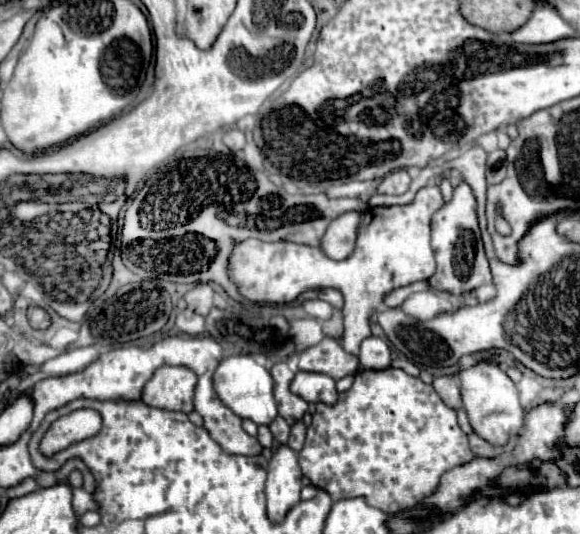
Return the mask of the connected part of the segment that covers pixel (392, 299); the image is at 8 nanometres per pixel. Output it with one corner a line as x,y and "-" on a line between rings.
416,281
416,283
410,283
410,285
406,285
406,287
398,287
398,289
394,289
394,291
386,297
386,307
400,307
402,301
404,301
408,295
412,295
412,293
416,293
416,291
424,291
424,289
428,289
428,281

